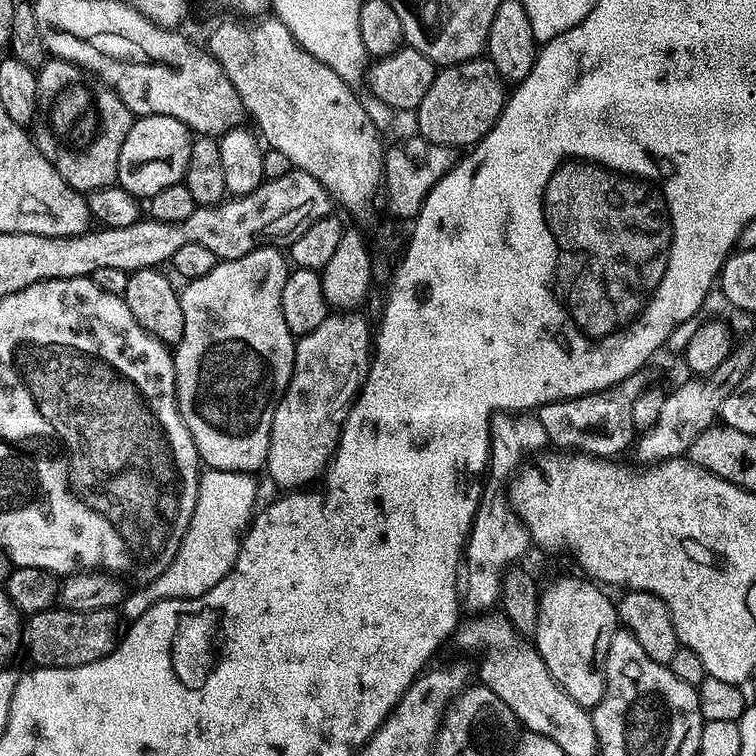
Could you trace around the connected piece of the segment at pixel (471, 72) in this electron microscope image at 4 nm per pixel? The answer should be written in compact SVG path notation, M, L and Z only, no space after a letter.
M487 58L467 60L461 64L449 64L437 71L426 98L414 109L415 131L424 139L453 150L464 150L477 144L494 126L504 109L506 81Z

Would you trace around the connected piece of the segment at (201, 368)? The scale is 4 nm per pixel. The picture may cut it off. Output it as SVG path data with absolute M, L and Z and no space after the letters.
M261 246L253 252L247 252L242 258L221 260L202 278L189 280L183 285L180 292L180 305L182 306L182 338L174 345L174 370L176 371L176 401L180 407L180 416L184 419L186 430L190 430L190 438L194 438L194 446L198 450L201 461L208 468L218 470L234 470L235 472L259 473L267 465L268 451L270 450L270 426L274 418L277 402L284 397L286 386L294 370L294 354L296 353L296 340L292 335L290 326L286 326L286 318L282 318L282 286L286 286L286 278L290 271L289 261L279 252L276 246Z

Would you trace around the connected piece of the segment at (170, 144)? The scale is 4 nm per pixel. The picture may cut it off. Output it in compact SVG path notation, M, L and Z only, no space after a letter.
M142 116L133 119L130 130L126 134L126 142L122 142L122 154L118 154L116 184L128 191L131 196L147 198L158 194L158 190L163 190L165 186L181 183L186 166L190 162L193 139L193 133L182 122L178 122L178 118Z

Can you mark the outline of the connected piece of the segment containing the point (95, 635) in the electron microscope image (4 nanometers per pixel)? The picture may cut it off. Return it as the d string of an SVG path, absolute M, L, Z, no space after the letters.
M53 606L27 617L22 624L22 648L38 668L73 668L98 662L122 639L122 617L116 608L75 612Z

